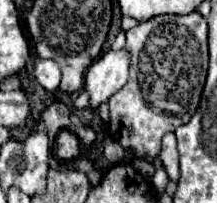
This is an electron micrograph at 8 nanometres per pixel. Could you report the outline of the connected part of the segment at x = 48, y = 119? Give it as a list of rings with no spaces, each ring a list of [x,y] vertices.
[[[55,101],[53,105],[49,105],[45,111],[43,111],[43,123],[47,127],[47,135],[49,135],[49,141],[51,145],[55,143],[55,137],[61,129],[73,129],[73,121],[71,121],[71,109],[61,103],[61,101]]]

